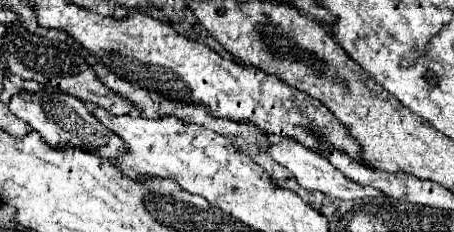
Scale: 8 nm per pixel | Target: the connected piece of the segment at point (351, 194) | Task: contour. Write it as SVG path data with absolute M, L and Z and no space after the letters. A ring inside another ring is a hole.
M269 136L269 140L271 140L271 146L269 146L269 150L267 150L269 156L271 156L275 162L279 162L281 166L285 166L285 168L297 178L299 186L305 188L305 190L319 190L319 192L323 192L325 196L339 198L339 200L357 200L357 198L367 198L367 196L371 196L371 198L383 196L379 190L375 190L375 188L371 188L371 186L361 186L361 184L351 182L351 180L345 178L341 172L337 172L337 168L331 166L325 156L321 156L321 154L315 152L315 150L305 148L305 146L299 144L297 140L289 140L289 138L279 138L279 140L277 140L277 138L271 138L271 136Z

